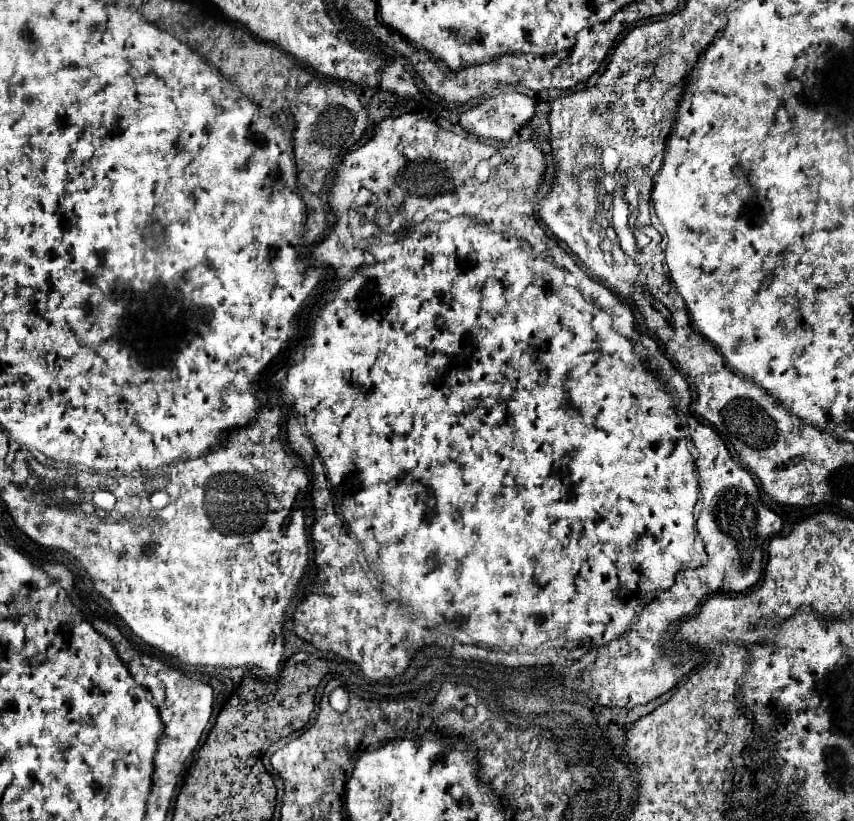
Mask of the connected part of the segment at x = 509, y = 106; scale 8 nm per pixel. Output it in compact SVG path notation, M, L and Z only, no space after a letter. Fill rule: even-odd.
M500 92L498 96L476 104L476 108L464 111L459 124L468 132L482 134L482 138L492 138L496 134L500 138L494 140L510 140L512 134L520 130L520 126L524 126L532 116L534 102L528 96L520 92Z

